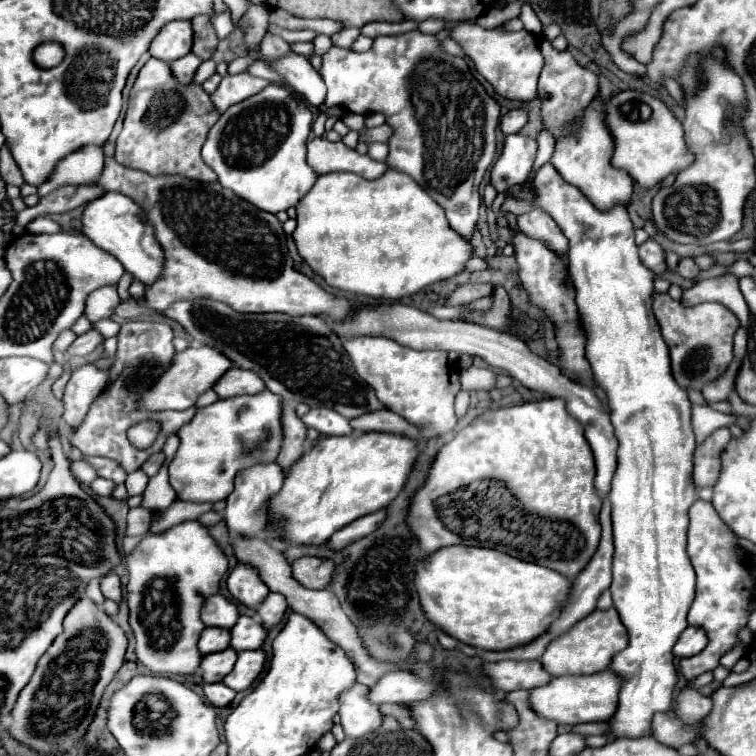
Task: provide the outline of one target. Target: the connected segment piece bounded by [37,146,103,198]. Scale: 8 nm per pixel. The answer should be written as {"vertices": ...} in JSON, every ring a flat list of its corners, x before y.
{"vertices":[[85,146,79,148,53,168,53,174,37,188,39,197,53,192,63,184,91,184,101,176,103,170,103,146]]}

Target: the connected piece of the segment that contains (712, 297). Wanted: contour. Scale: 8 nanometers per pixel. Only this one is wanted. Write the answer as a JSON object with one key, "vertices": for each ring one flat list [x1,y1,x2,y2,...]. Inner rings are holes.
{"vertices":[[729,272,717,278,699,280,693,286,685,288,681,302,685,306,695,306,701,302,719,302,725,304,741,320,743,328,749,328,751,324,751,310,743,300,743,294,739,290,739,280]]}

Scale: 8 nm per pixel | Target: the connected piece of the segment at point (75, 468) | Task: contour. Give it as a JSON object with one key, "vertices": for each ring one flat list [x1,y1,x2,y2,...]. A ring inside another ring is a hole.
{"vertices":[[84,460,71,461,70,469,73,476,81,484,89,485,98,477,97,471]]}

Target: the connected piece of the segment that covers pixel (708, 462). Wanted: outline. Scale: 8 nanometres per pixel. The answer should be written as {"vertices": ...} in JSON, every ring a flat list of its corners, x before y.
{"vertices":[[719,428,715,430,701,446,695,450,695,486,705,488,705,486,715,486,719,474,721,474,721,452,731,440,729,428]]}

